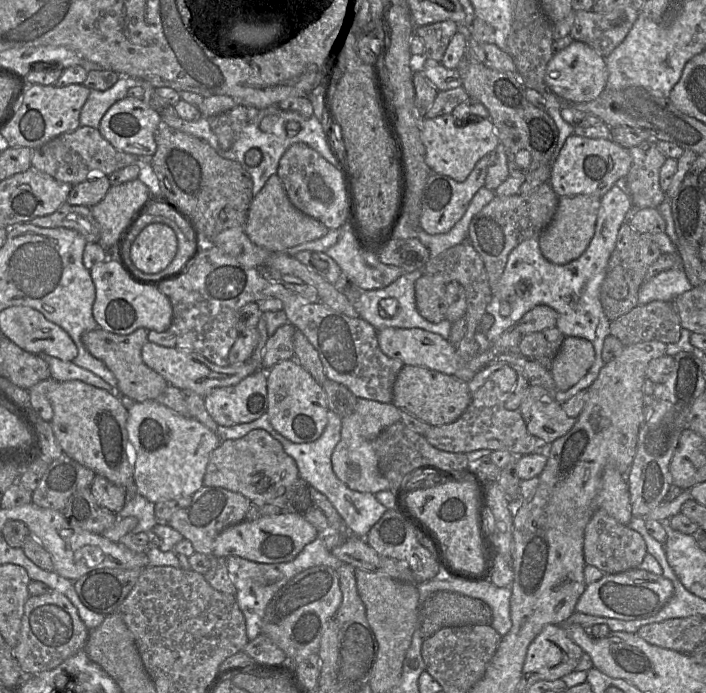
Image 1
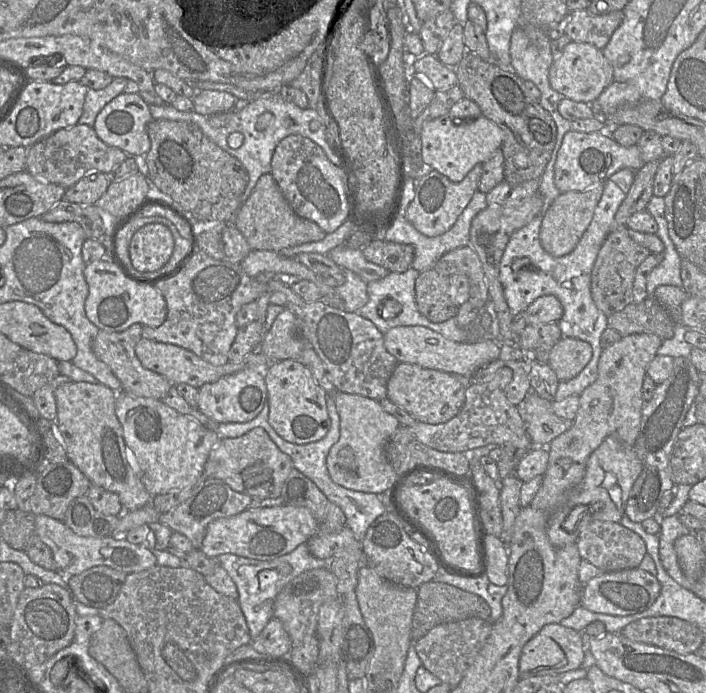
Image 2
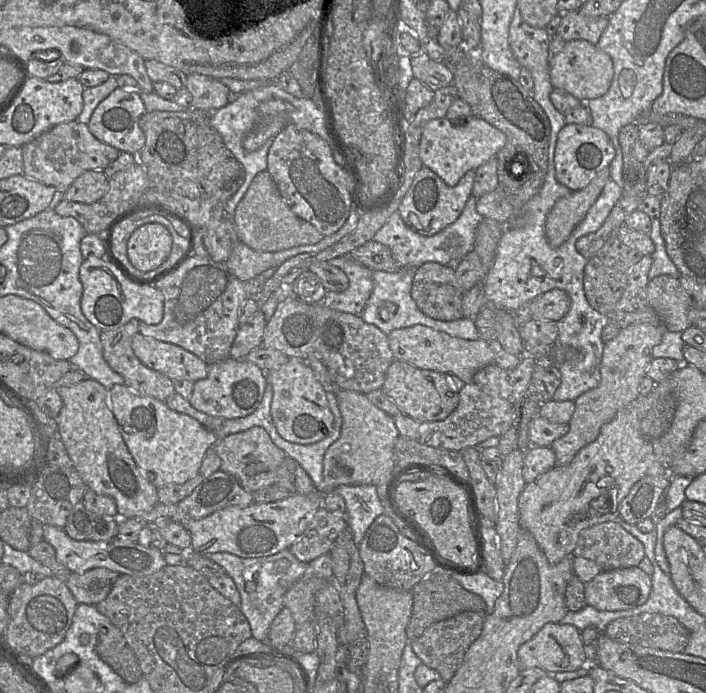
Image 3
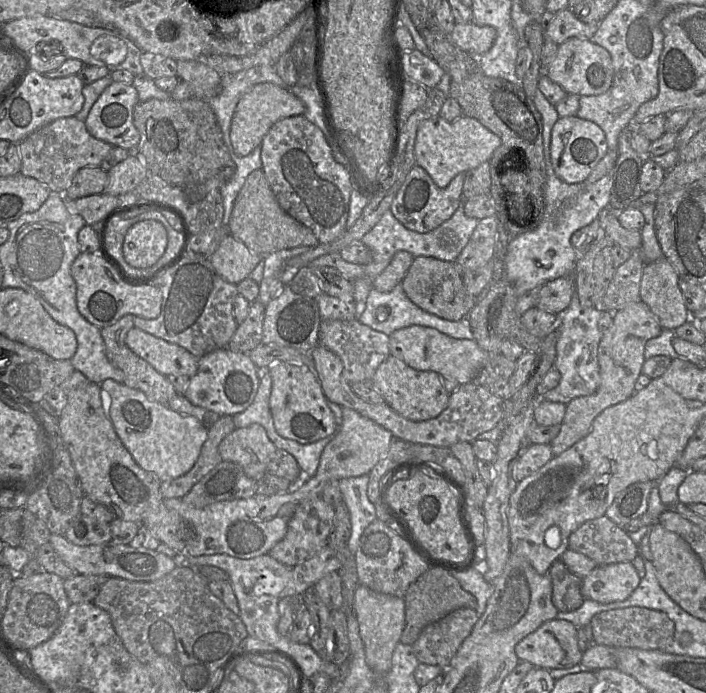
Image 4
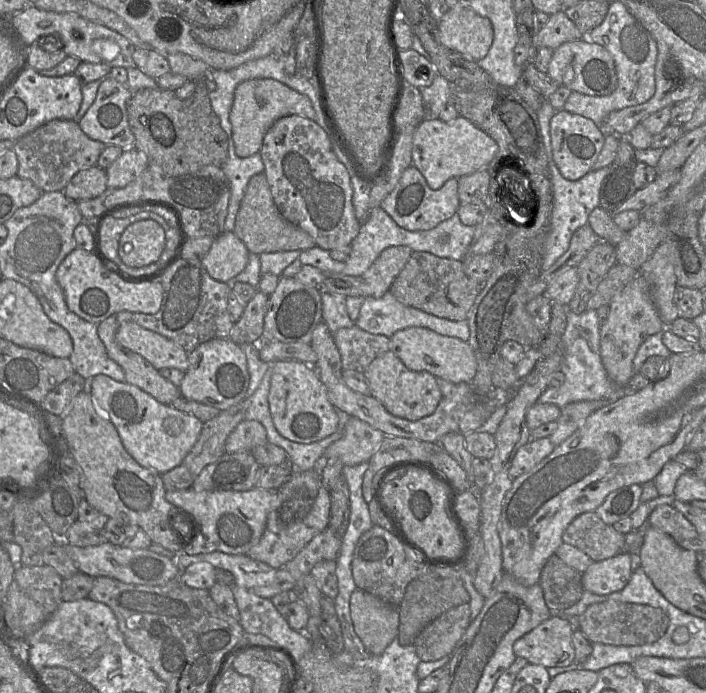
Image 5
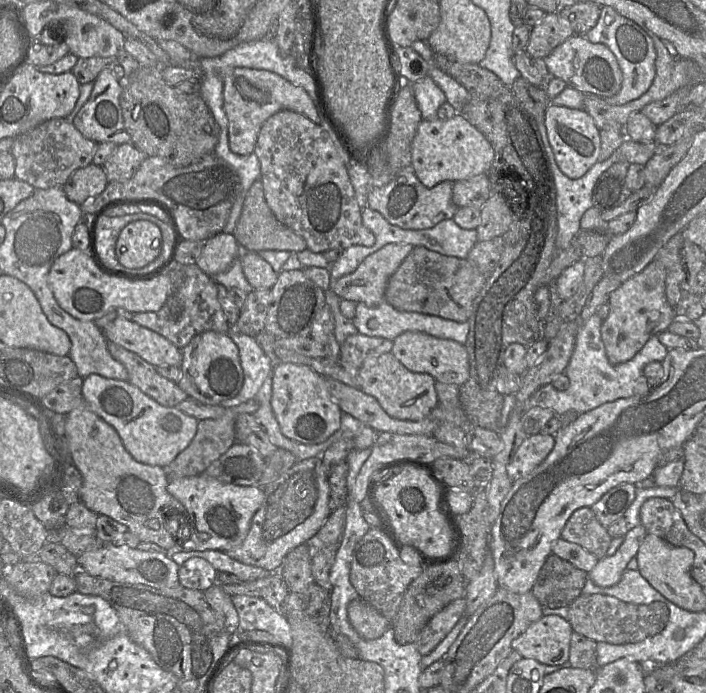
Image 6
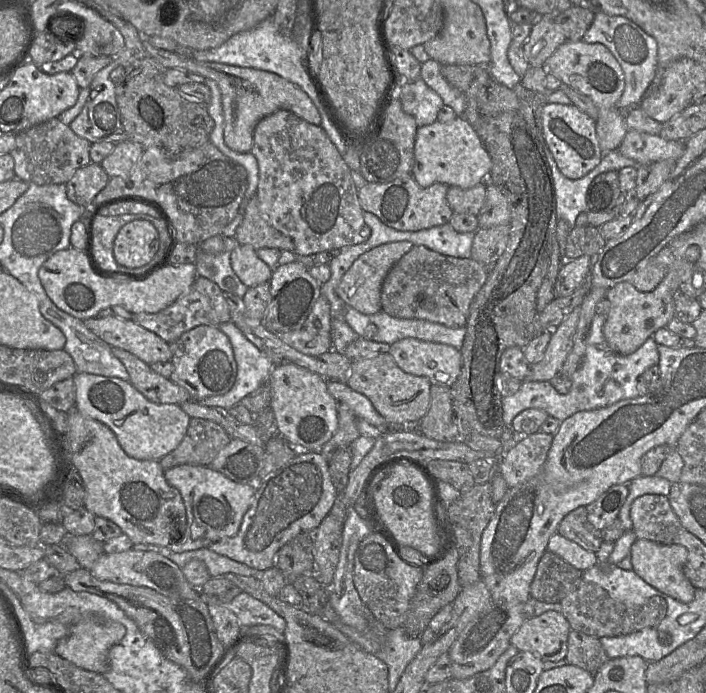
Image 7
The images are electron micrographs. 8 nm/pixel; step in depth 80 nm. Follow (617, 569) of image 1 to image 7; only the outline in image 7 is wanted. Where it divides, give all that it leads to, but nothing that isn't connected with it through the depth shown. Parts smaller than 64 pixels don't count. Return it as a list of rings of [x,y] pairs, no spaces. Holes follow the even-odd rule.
[[[584,506],[568,513],[560,522],[557,532],[585,550],[594,553],[599,550],[603,543],[601,532],[589,522],[587,510]]]

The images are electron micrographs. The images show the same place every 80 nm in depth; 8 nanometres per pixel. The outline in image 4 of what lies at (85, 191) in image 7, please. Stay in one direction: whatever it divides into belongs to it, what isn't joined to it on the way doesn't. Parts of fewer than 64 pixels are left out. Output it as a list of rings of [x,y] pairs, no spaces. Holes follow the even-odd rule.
[[[100,166],[85,167],[79,170],[70,186],[63,193],[66,199],[79,198],[105,193],[108,185],[108,172]]]

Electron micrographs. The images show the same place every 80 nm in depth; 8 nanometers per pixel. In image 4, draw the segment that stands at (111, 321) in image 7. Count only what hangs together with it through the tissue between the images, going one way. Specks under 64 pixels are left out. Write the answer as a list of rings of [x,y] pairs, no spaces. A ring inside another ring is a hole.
[[[135,326],[128,331],[125,343],[164,376],[178,374],[192,377],[197,372],[198,358],[188,350]]]

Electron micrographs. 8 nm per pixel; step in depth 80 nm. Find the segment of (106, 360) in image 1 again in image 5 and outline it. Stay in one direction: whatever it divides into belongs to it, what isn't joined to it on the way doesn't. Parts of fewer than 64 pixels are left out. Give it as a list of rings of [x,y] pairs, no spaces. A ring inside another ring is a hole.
[[[120,311],[98,324],[98,335],[105,345],[108,356],[118,363],[125,373],[126,382],[133,384],[163,404],[171,404],[181,397],[179,387],[164,378],[150,362],[141,355],[121,346],[116,333],[122,323],[133,321],[133,314]]]

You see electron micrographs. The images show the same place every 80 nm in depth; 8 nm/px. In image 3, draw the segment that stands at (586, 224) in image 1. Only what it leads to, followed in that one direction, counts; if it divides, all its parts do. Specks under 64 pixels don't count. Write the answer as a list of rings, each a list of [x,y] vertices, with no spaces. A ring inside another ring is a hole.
[[[609,167],[603,169],[586,187],[555,203],[545,223],[545,235],[552,247],[562,245],[583,220],[610,179],[609,173]]]

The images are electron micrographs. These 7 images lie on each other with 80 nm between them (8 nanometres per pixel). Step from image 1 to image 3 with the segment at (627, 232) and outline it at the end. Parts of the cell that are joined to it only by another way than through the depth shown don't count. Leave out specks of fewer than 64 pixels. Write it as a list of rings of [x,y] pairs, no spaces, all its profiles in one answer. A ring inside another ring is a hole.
[[[617,236],[611,237],[606,243],[588,259],[584,268],[583,287],[589,304],[602,314],[611,314],[620,301],[627,285],[631,268],[644,255],[625,245]]]

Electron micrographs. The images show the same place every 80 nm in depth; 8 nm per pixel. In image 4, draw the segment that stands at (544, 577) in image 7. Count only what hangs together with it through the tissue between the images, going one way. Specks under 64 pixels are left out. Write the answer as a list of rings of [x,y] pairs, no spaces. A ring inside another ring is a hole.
[[[561,559],[552,563],[547,575],[552,583],[552,602],[559,612],[574,611],[583,604],[582,579],[572,573]]]

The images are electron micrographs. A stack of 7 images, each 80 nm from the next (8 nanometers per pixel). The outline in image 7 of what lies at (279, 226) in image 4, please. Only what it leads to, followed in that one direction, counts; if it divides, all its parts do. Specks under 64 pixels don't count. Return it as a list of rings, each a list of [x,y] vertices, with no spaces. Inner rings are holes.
[[[256,194],[249,200],[243,221],[236,229],[235,238],[240,244],[259,248],[277,248],[294,251],[293,240],[276,230],[259,209]]]

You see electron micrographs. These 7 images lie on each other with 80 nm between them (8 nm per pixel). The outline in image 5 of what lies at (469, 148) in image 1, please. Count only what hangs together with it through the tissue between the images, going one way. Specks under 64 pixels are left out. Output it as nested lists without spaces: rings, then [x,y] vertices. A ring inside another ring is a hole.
[[[458,116],[453,122],[425,118],[414,132],[412,165],[423,174],[432,190],[438,190],[451,178],[460,178],[487,168],[498,149],[492,137],[463,116]]]

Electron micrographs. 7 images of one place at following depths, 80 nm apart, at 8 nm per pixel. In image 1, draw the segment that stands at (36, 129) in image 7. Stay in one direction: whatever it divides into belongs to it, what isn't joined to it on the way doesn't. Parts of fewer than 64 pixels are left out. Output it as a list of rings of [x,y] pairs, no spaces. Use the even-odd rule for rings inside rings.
[[[80,126],[75,131],[63,133],[33,152],[31,165],[58,181],[77,185],[87,180],[91,175],[106,176],[129,165],[139,165],[140,159],[132,154],[120,151],[112,146],[98,129]]]

